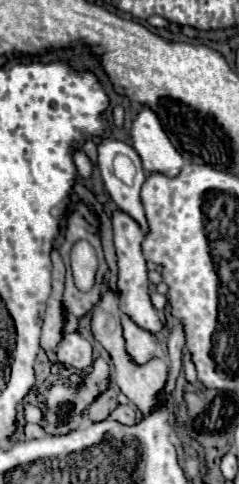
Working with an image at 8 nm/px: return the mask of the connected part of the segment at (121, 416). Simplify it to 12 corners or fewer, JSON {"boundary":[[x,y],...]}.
{"boundary":[[118,405],[110,419],[134,425],[136,413],[130,405]]}

